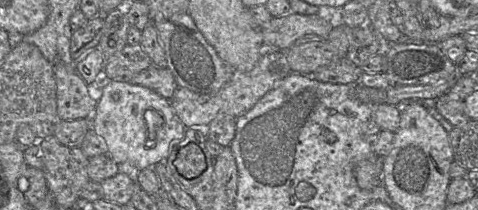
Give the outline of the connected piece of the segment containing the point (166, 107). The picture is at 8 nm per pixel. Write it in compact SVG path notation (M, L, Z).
M113 80L103 88L91 127L106 141L108 154L114 161L137 170L154 167L166 160L170 149L184 139L188 129L177 116L170 100L150 88Z

